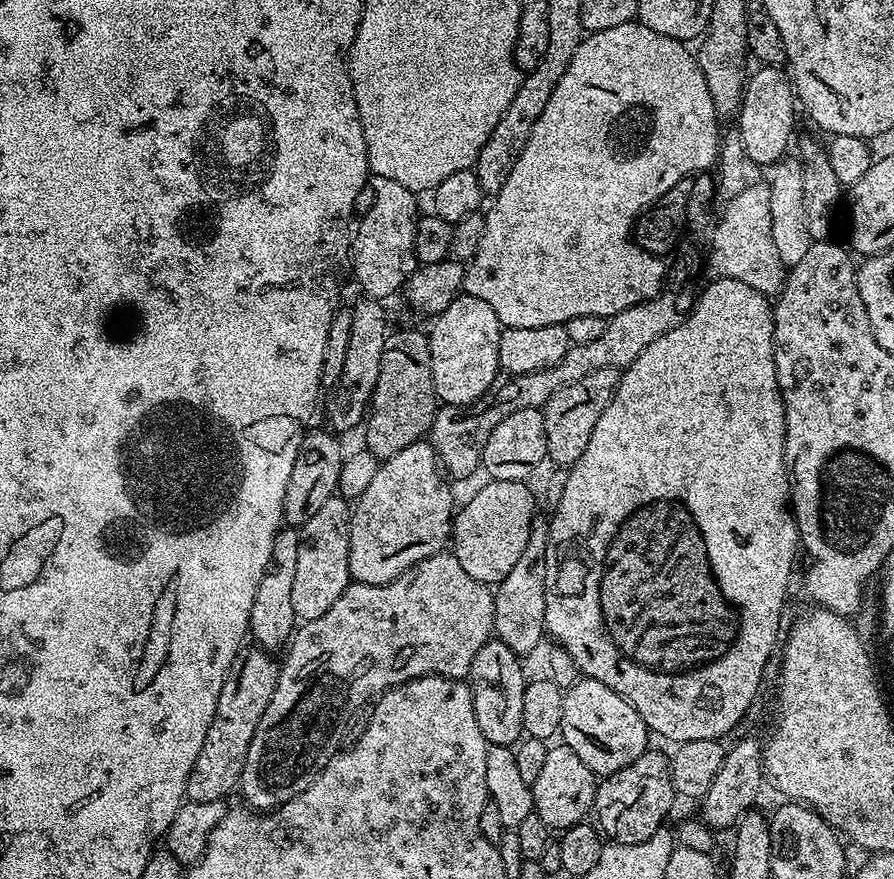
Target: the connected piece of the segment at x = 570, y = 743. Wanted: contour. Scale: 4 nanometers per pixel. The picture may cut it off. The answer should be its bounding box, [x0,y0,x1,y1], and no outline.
[558,678,650,778]

